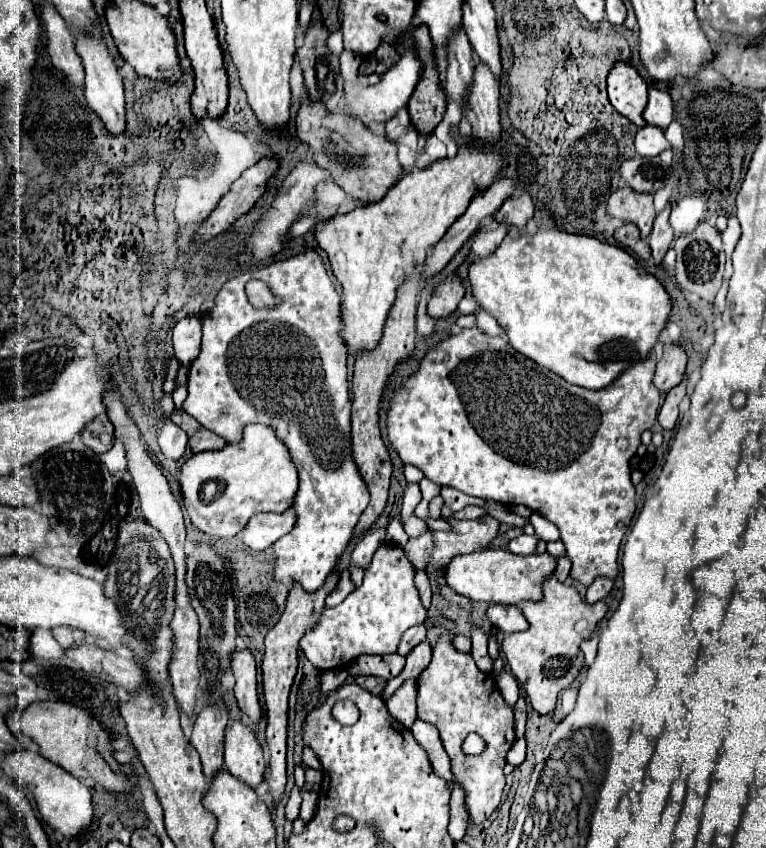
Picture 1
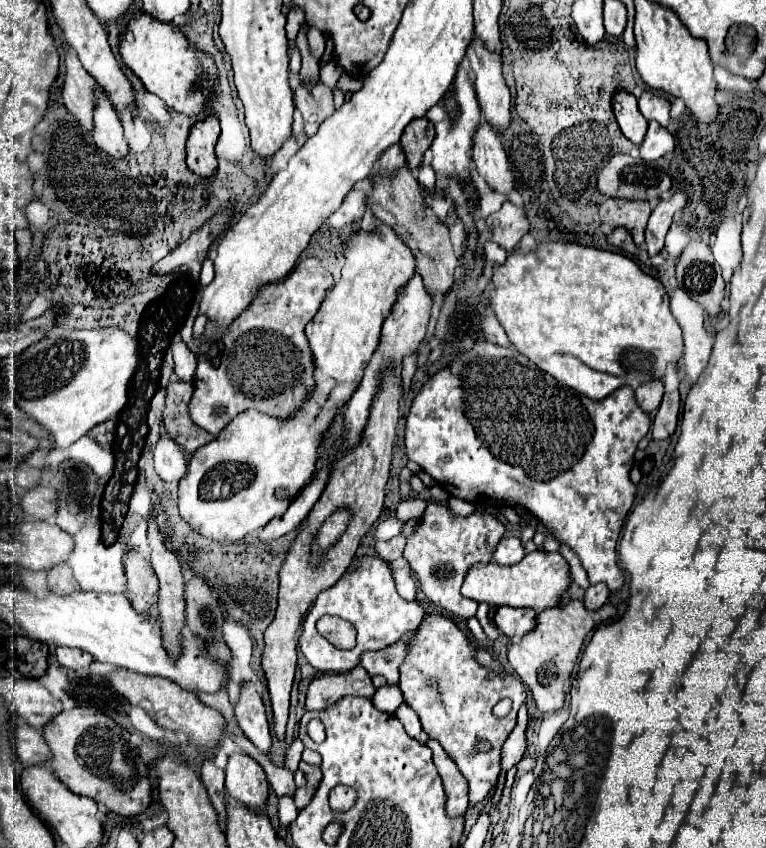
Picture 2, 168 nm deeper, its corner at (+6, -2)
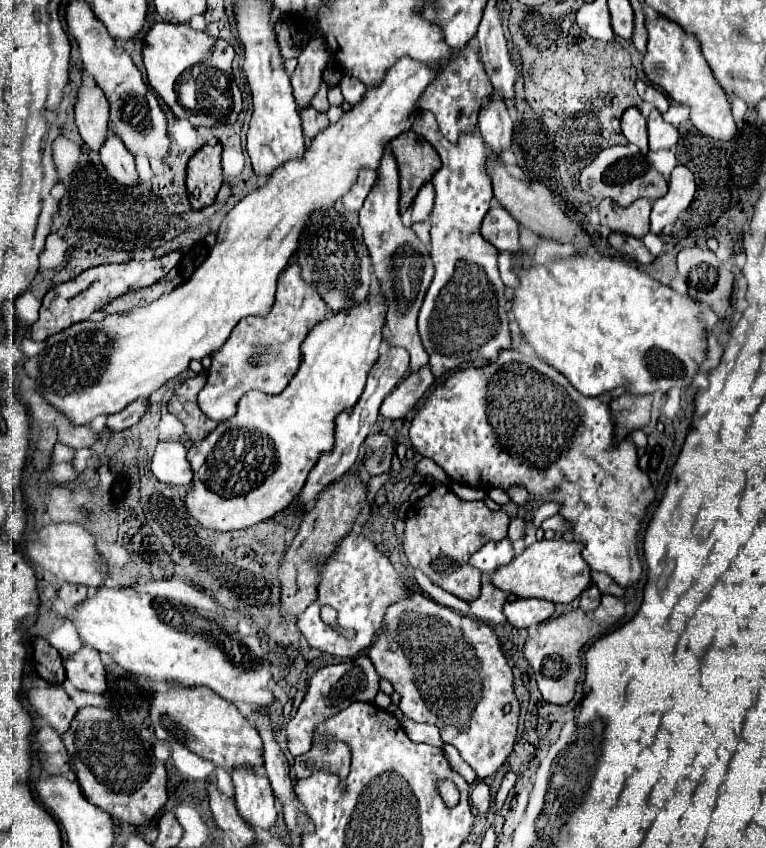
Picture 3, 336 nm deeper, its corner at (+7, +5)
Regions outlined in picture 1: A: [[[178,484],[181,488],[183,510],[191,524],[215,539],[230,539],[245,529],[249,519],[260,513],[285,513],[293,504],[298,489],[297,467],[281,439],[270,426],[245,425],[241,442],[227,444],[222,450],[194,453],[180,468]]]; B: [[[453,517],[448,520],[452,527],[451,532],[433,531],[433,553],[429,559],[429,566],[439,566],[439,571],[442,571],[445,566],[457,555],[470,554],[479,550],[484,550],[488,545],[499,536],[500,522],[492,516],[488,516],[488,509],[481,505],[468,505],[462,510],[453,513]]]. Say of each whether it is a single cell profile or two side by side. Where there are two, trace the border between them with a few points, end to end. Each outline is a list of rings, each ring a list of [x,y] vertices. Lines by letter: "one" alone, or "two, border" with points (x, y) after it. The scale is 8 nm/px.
A: one
B: two, border (487, 515), (485, 514), (474, 519), (452, 518)

